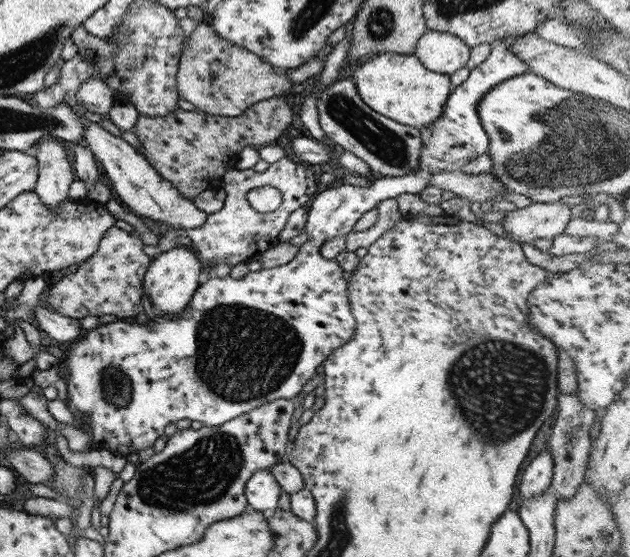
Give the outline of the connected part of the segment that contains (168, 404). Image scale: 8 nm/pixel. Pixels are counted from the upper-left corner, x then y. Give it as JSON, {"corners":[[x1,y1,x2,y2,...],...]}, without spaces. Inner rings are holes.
{"corners":[[499,39,499,41,493,42,487,58,469,71,469,75,465,81,461,82,459,85,453,86,452,92,447,96,443,110,437,117,437,120,428,124,426,127,421,128,420,138,422,139,422,147,420,148,420,155,418,158,418,169,412,175,398,177,388,176,375,179,374,181,371,180,369,186,365,188,347,184,337,184,313,195,312,199,307,204,306,223,302,228,302,231,307,234,307,240,297,247,295,256,287,264,276,266,275,268,262,268,254,272,248,271,239,279,232,278,230,275,223,278,211,275,210,279,205,283,198,285,195,289,194,296,190,298,189,303,177,314,163,316,157,315,154,320,150,320,147,324,127,324,127,322,118,320,109,324,99,325,97,329,91,329,90,331,85,332,85,335,81,340,73,341,67,350,67,358,61,362,65,364,68,374,65,382,66,404,68,404,70,410,81,412,81,414,84,414,84,416,89,419,89,425,91,425,89,447,91,449,104,448,112,453,121,453,122,455,137,453,138,450,152,446,155,440,164,433,164,429,169,425,169,422,175,423,177,420,187,418,190,422,195,420,195,422,200,422,203,426,218,426,236,416,239,416,240,414,243,414,244,412,249,412,250,410,253,410,253,408,271,402,273,399,293,399,297,394,299,394,299,391,303,388,303,384,305,384,313,374,316,374,315,368,321,365,333,350,343,346,343,344,348,340,351,340,355,329,355,322,351,315,351,311,349,311,349,293,347,293,346,290,347,283,345,273,337,264,335,258,323,258,323,256,321,256,320,246,326,240,329,240,334,236,345,236,346,234,349,234,355,222,359,220,361,214,374,208,380,200,385,200,386,198,395,199,396,196,403,193,419,193,428,186,428,178,430,177,430,174,439,172,440,170,462,168,464,164,467,164,469,161,486,152,488,147,488,136,480,125,480,120,476,111,476,104,479,103,483,94,486,94,493,85,496,85,498,82,503,82,503,79,511,78,512,76,527,72,528,66,523,61,519,61,516,58,516,54,513,54,510,51,510,44,508,44,506,40],[111,366,125,374,130,382,131,392,129,402,121,408,117,408,114,404,111,404,104,399,102,388,100,387,99,382,97,382,97,376,101,374,101,371,105,371,107,368,111,368]]}

